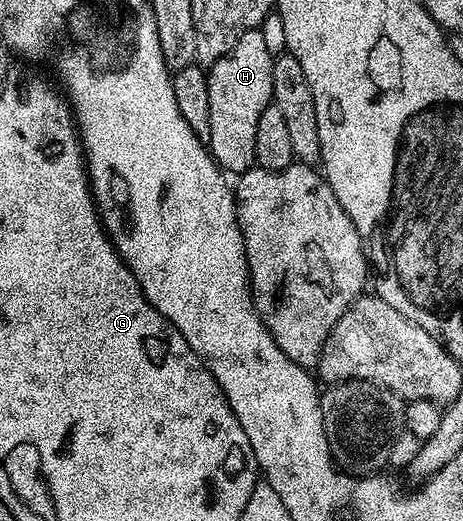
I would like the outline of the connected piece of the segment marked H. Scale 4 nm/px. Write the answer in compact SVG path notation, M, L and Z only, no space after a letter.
M262 28L245 31L241 39L217 63L206 70L207 86L209 87L209 142L211 158L219 164L224 174L242 175L255 165L253 146L257 139L257 122L261 120L261 111L273 103L273 54L265 43Z

